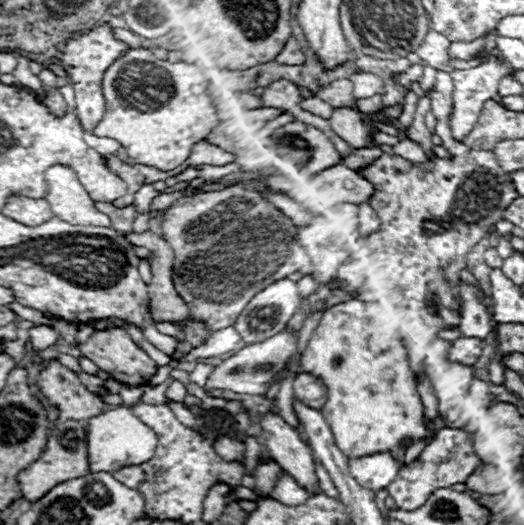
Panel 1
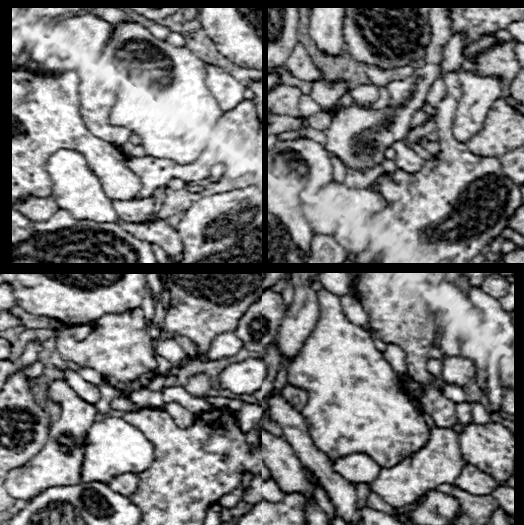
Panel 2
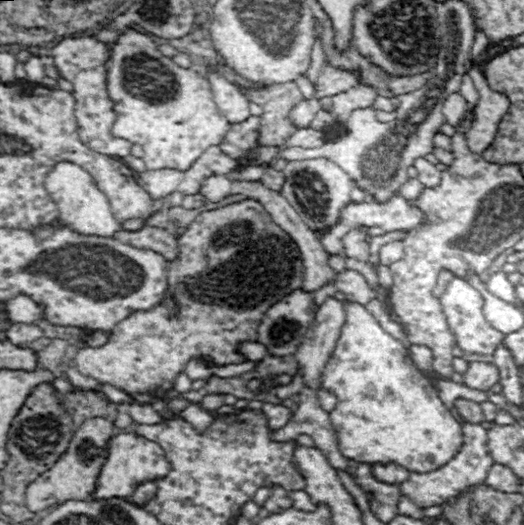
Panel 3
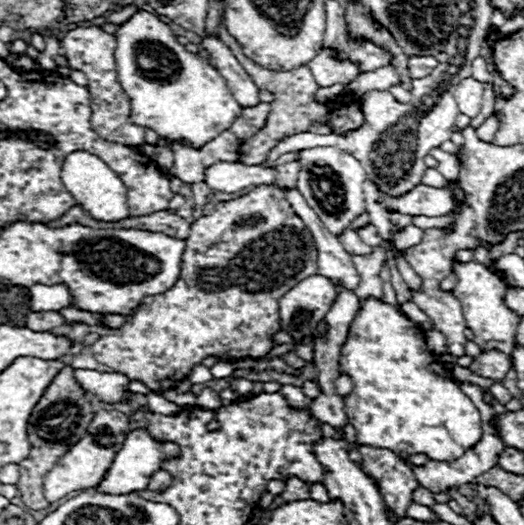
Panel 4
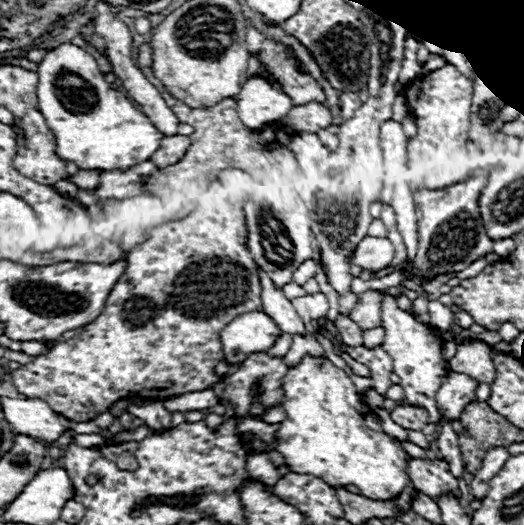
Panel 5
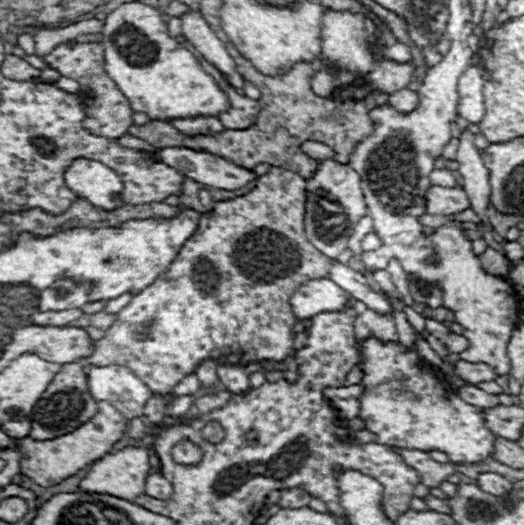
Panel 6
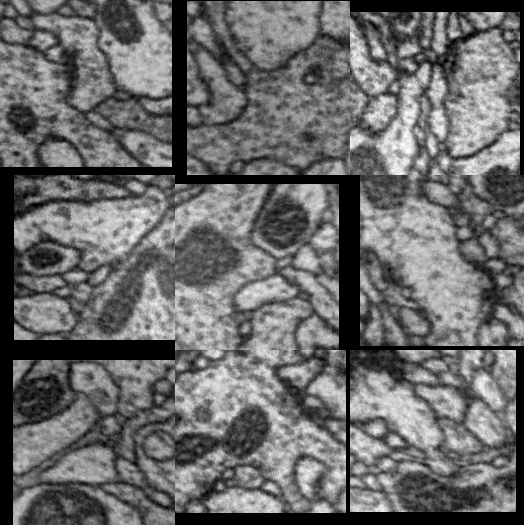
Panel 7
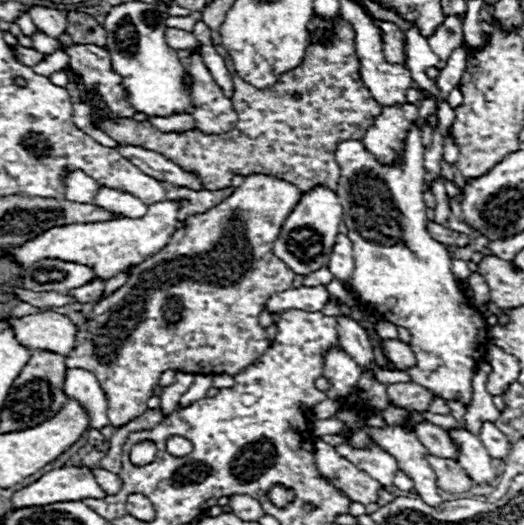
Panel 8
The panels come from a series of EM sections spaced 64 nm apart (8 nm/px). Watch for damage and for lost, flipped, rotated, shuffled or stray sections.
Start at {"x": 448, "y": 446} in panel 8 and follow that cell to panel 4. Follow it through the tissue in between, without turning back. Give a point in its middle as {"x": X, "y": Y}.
{"x": 523, "y": 428}

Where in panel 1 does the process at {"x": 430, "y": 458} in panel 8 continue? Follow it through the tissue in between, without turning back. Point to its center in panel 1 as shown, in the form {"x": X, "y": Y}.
{"x": 485, "y": 480}

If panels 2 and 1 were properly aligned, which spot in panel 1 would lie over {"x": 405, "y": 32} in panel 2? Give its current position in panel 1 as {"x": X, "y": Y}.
{"x": 396, "y": 19}

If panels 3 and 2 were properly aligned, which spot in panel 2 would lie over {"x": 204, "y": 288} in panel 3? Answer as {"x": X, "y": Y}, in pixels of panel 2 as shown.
{"x": 188, "y": 279}

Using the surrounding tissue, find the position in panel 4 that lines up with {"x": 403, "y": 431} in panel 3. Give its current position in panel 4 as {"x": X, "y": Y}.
{"x": 420, "y": 418}

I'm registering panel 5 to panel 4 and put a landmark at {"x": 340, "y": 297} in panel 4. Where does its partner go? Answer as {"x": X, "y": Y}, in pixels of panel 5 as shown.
{"x": 278, "y": 338}

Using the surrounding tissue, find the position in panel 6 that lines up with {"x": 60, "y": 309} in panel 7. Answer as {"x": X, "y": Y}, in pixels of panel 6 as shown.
{"x": 83, "y": 336}

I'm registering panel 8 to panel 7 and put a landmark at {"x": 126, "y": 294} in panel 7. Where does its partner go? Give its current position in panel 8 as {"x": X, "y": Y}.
{"x": 126, "y": 315}

